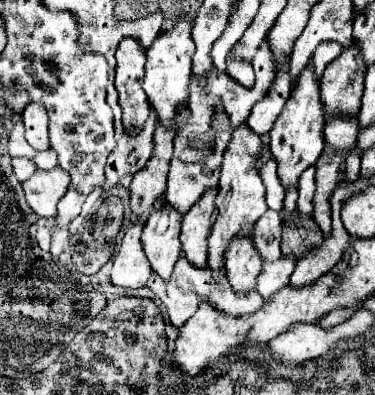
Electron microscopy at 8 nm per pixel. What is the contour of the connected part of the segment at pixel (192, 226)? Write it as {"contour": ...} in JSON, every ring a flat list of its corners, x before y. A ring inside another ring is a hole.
{"contour":[[209,189,201,201,197,201,183,217,181,243,185,257,195,267,205,267,207,263,207,237,211,233,211,215,215,211,217,189]]}

